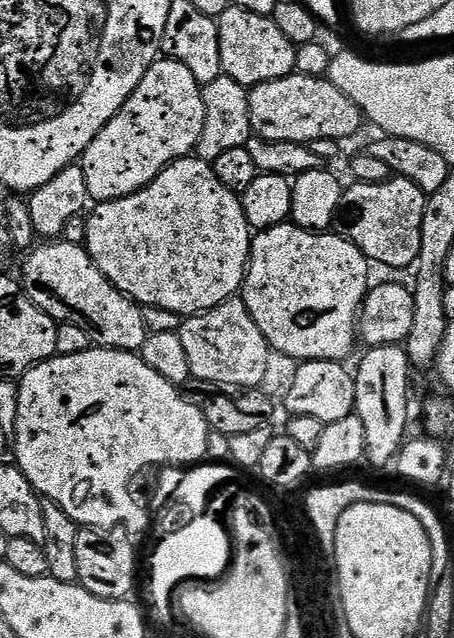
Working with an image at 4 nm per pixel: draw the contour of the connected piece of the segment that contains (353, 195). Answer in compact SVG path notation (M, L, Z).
M391 177L382 183L351 182L344 195L344 203L350 206L350 215L354 220L350 223L348 237L362 250L371 264L382 267L410 267L413 268L418 261L420 253L420 233L424 225L424 209L426 196L420 185L412 185L412 181Z

